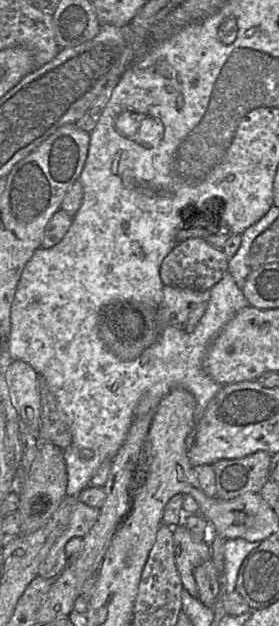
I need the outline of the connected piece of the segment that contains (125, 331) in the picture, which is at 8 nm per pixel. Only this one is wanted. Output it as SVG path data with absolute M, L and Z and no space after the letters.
M164 285L163 299L156 309L138 302L113 302L103 306L99 321L99 337L104 346L119 360L137 359L158 339L164 328L183 325L197 304L206 301L208 292Z

